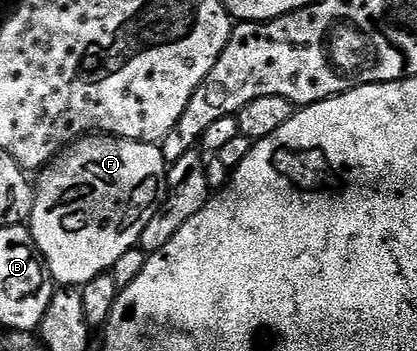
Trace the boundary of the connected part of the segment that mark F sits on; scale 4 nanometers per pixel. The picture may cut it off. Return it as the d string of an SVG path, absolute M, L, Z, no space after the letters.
M87 136L70 143L57 158L53 159L37 175L34 207L32 208L32 216L28 225L38 245L38 251L42 253L42 258L46 261L46 267L50 269L50 277L54 279L59 287L81 288L85 286L88 280L113 271L116 260L120 260L120 256L124 256L124 252L135 249L141 243L144 228L148 228L148 220L152 220L152 216L156 216L158 207L163 201L164 191L166 190L167 169L168 164L162 155L161 145L153 142L133 142L127 138L116 138L113 136Z

